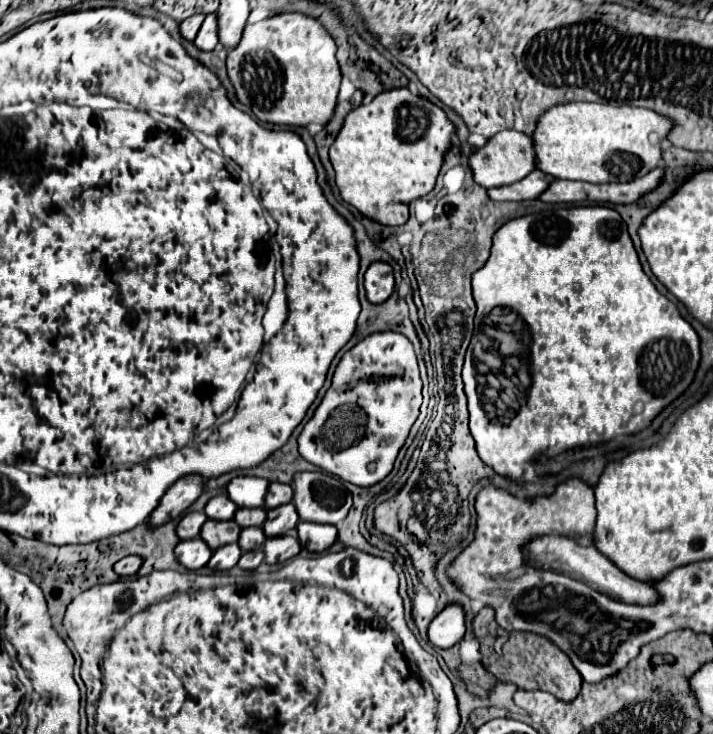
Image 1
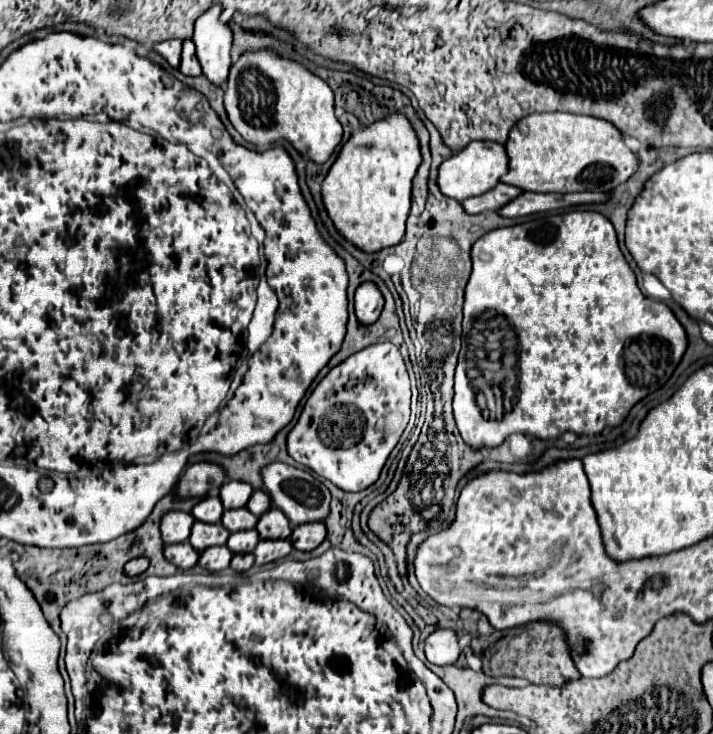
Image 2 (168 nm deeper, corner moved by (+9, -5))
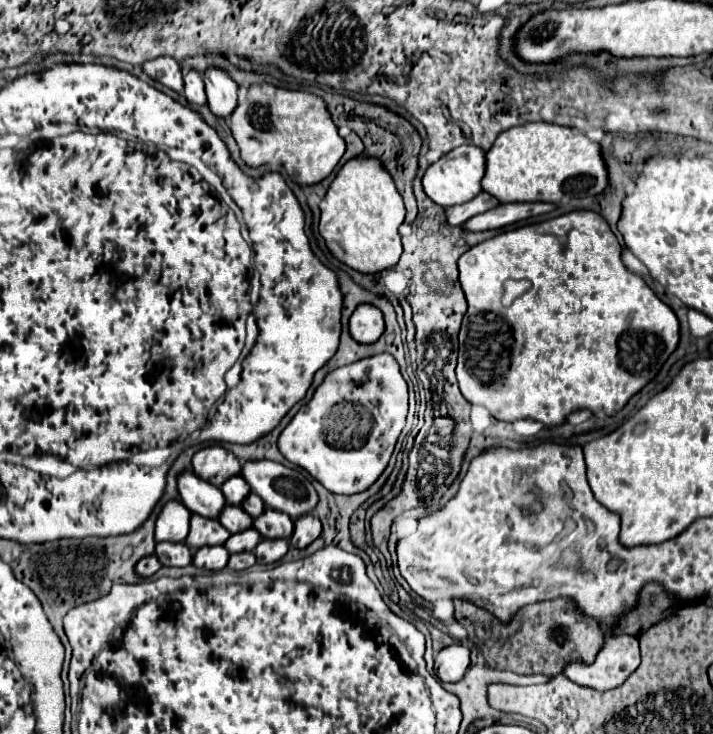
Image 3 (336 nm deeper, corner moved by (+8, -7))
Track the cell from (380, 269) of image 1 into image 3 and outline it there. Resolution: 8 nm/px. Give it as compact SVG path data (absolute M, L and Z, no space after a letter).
M370 303L358 305L350 317L350 333L360 343L374 343L384 331L382 311Z

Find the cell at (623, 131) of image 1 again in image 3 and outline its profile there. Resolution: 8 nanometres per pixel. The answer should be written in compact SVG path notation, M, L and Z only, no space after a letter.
M546 121L502 131L486 153L486 175L482 179L482 189L500 199L500 203L546 201L564 205L576 197L594 197L608 185L602 145L584 137L574 127Z

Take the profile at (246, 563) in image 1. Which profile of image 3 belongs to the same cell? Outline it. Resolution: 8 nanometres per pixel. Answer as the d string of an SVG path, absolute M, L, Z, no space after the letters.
M234 553L234 555L230 555L228 567L232 571L244 571L244 569L252 567L254 563L256 563L256 555L254 553Z

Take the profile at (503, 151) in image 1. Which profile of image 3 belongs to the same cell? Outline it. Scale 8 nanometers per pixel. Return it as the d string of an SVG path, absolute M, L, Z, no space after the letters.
M474 145L456 147L452 153L444 155L440 161L432 163L422 179L426 195L436 201L440 207L452 207L470 201L482 191L482 177L484 177L484 149L476 149Z

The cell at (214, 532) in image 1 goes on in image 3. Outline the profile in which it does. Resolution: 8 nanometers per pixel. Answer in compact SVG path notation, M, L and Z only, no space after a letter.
M192 515L190 533L186 537L186 543L196 543L188 547L192 551L198 551L200 547L206 547L206 545L224 545L228 537L230 537L230 531L224 529L218 521L208 521L206 517Z

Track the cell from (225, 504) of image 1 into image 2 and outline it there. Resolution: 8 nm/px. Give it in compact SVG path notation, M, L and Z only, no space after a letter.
M205 497L201 499L191 515L197 519L197 521L205 521L205 523L219 523L221 521L221 515L223 515L223 505L221 505L221 499L219 497Z

